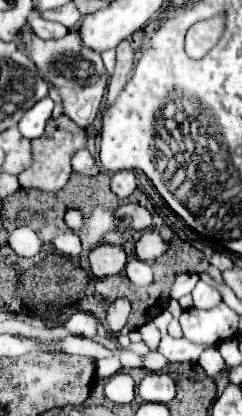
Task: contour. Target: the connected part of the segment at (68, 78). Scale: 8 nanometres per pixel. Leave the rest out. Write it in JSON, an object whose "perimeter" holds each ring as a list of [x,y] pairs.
{"perimeter":[[[71,29],[61,39],[49,39],[43,41],[37,35],[31,35],[31,31],[23,33],[23,39],[27,47],[19,47],[33,63],[43,71],[47,81],[51,81],[63,97],[63,109],[65,115],[71,117],[79,127],[89,129],[101,109],[103,93],[107,87],[107,71],[103,67],[101,55],[95,55],[95,51],[87,51],[85,47],[79,47],[79,35],[75,35],[75,29]]]}

